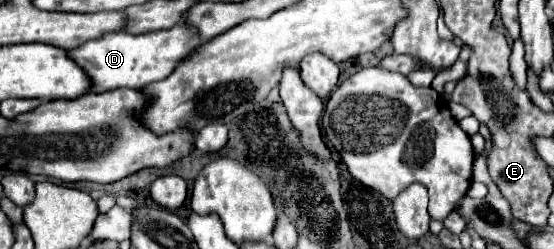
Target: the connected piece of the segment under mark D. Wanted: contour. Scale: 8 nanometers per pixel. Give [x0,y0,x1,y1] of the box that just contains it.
[67,24,201,94]

